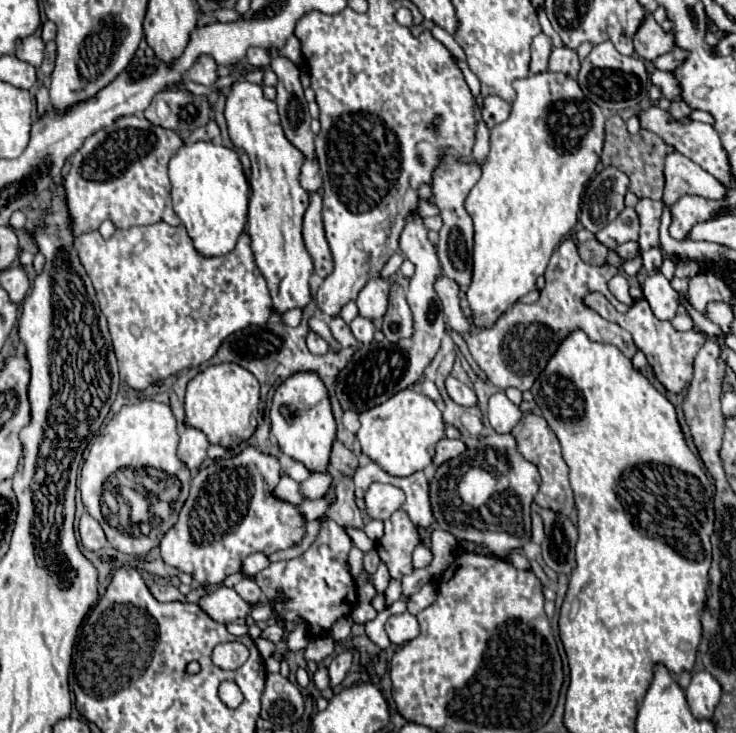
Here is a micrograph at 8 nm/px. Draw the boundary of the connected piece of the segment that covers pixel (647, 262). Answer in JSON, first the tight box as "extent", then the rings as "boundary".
{"extent":[642,248,662,272],"boundary":[[[650,248],[648,252],[642,254],[642,258],[644,258],[644,268],[648,272],[656,272],[660,268],[660,264],[662,264],[662,252],[660,252],[660,248]]]}

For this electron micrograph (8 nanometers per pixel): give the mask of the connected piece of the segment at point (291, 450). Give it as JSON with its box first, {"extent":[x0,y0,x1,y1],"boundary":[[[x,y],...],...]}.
{"extent":[270,370,336,472],"boundary":[[[306,370],[286,378],[274,394],[270,420],[272,420],[272,436],[276,438],[284,454],[302,462],[310,472],[328,470],[330,446],[336,438],[336,420],[332,414],[328,390],[318,372]]]}

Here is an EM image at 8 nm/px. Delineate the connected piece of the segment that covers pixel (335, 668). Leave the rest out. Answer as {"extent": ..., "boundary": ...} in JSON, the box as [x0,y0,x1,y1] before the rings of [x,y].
{"extent":[328,646,354,686],"boundary":[[[350,646],[344,654],[338,654],[338,656],[330,662],[328,670],[330,670],[330,682],[332,682],[332,686],[338,686],[338,684],[344,680],[348,668],[352,666],[352,658],[354,658],[354,648]]]}

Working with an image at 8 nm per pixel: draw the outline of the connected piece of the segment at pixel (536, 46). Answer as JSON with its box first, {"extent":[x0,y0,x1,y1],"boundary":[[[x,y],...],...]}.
{"extent":[530,32,552,72],"boundary":[[[540,32],[532,40],[532,62],[530,62],[530,72],[544,72],[548,70],[548,58],[552,52],[552,38]]]}

